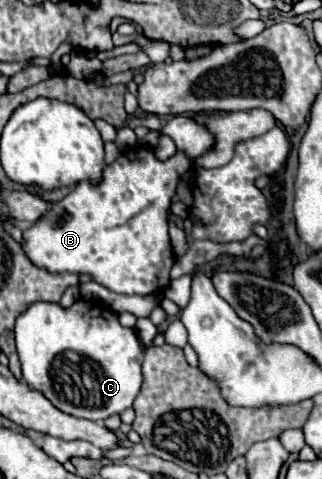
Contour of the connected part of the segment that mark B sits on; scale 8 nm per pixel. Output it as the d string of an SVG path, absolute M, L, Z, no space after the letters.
M254 108L248 112L200 112L194 116L198 124L208 124L208 132L216 136L216 144L212 144L212 152L204 152L200 160L188 160L184 152L176 150L174 156L168 160L156 160L154 150L148 146L134 146L128 152L122 152L112 164L102 170L102 178L98 184L84 180L76 186L72 194L64 200L50 206L50 210L34 224L32 228L24 230L24 252L32 260L32 264L46 268L48 272L62 274L62 272L78 272L78 274L92 274L94 282L106 286L112 292L120 294L150 294L162 292L168 286L168 272L176 260L170 236L168 236L168 208L176 194L180 176L186 174L190 168L218 168L232 160L232 148L240 144L240 140L250 140L256 136L266 134L276 126L276 118L262 108Z

